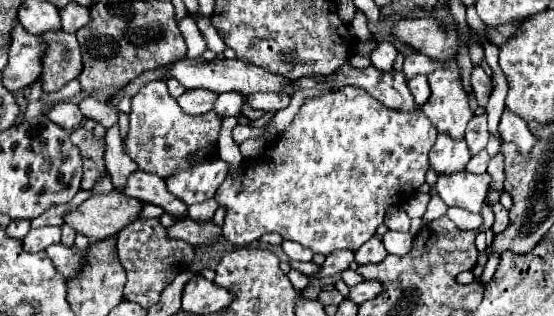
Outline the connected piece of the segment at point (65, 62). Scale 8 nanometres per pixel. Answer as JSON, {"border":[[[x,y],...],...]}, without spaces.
{"border":[[[58,29],[50,33],[42,33],[40,37],[46,43],[46,51],[42,55],[40,83],[44,93],[52,93],[62,89],[68,81],[80,75],[82,55],[74,33],[66,33]]]}

